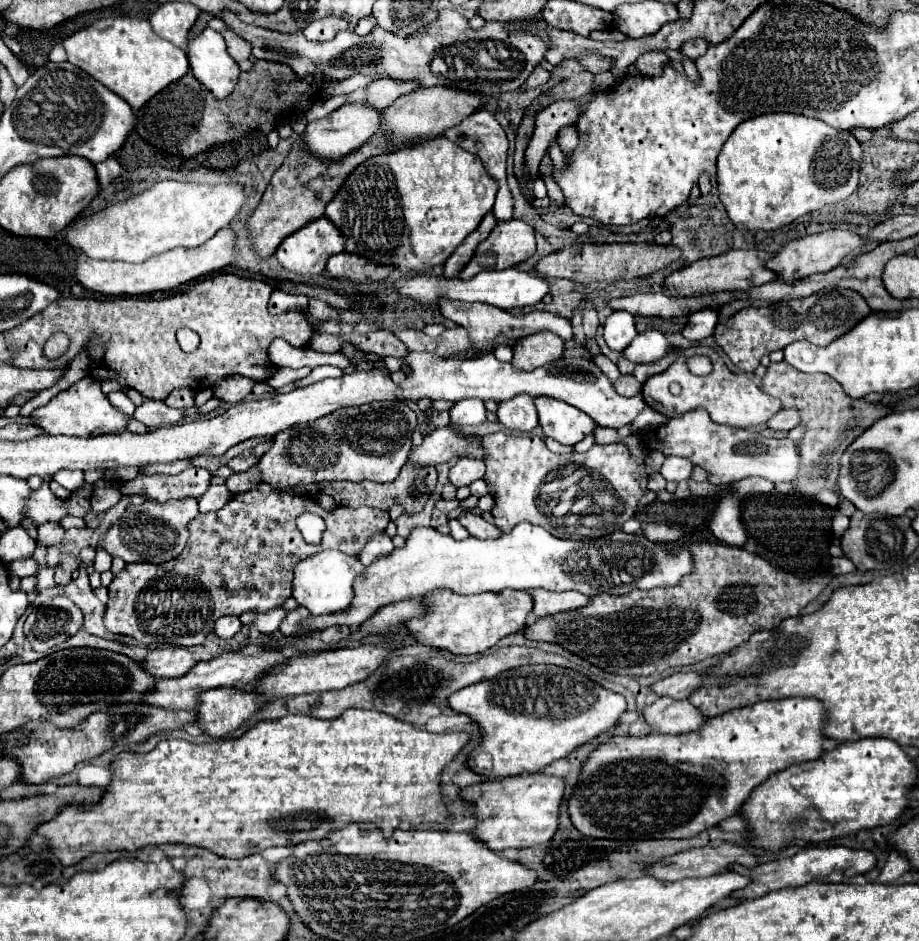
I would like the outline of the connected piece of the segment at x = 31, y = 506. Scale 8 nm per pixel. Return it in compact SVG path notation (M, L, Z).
M51 478L43 479L42 487L38 491L32 491L28 499L26 517L32 517L36 525L42 525L46 521L60 521L64 517L84 517L90 509L90 485L80 487L78 491L72 491L68 499L58 499L50 490Z

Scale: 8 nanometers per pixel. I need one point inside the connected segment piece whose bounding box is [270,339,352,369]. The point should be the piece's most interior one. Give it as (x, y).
(281, 354)

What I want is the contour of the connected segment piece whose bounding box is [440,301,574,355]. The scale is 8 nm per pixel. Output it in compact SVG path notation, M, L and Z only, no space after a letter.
M440 301L440 309L442 309L444 317L448 317L450 321L462 325L468 331L468 337L470 337L470 343L472 343L470 351L474 355L488 353L492 349L492 343L500 335L508 337L510 341L516 339L516 337L538 333L538 331L552 331L552 333L560 335L562 339L570 339L574 335L572 325L570 325L568 319L546 313L546 311L532 311L532 313L524 313L524 315L512 315L508 311L502 311L502 309L486 305L486 303L458 303L458 301Z

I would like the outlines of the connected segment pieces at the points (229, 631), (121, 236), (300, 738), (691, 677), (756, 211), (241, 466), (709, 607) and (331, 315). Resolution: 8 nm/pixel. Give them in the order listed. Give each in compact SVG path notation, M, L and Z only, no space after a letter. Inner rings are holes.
M228 615L228 617L220 617L220 621L216 621L216 635L220 635L222 639L232 639L238 631L240 631L242 623L238 615Z
M160 181L150 189L134 195L126 201L118 201L100 213L90 217L80 217L72 221L66 229L66 239L72 247L84 251L92 259L120 259L128 263L140 263L154 255L160 255L174 247L198 247L216 235L222 227L228 227L236 217L240 207L246 201L246 193L242 185L236 183L220 183L220 185L198 185L198 183L182 183L182 181Z
M348 709L348 711L344 711L340 717L336 717L336 719L316 719L316 717L308 717L308 715L300 715L300 713L288 713L286 717L282 717L282 719L274 719L274 721L260 721L260 723L256 723L254 727L250 727L242 737L238 737L238 739L224 739L224 741L214 741L214 743L202 743L202 745L198 745L198 743L190 743L190 741L180 741L180 739L164 739L164 741L160 741L150 753L120 753L120 755L116 755L114 759L112 759L112 763L110 763L110 769L112 769L112 781L110 781L110 785L106 785L104 787L104 793L102 793L102 799L96 803L96 805L88 805L88 807L82 807L82 805L70 805L70 807L64 807L52 821L48 821L48 823L42 823L40 827L36 827L34 829L34 833L38 833L38 835L42 835L46 841L48 841L48 847L50 847L50 851L60 859L60 863L62 865L76 865L78 861L82 861L82 859L86 859L86 857L90 857L92 853L106 853L106 851L136 851L136 849L142 849L142 847L146 847L146 845L162 845L162 843L184 843L184 845L196 845L196 847L204 847L204 849L208 849L208 851L212 851L214 855L218 855L218 857L226 857L226 859L242 859L242 857L246 857L246 855L254 855L254 853L260 853L262 849L268 849L268 847L278 847L278 845L296 845L296 843L302 843L302 841L308 841L308 839L324 839L330 831L334 831L334 829L340 829L340 827L344 827L344 825L348 825L348 823L374 823L376 827L380 827L380 831L384 833L384 837L390 837L392 835L392 831L402 823L402 821L406 821L406 823L410 823L410 825L420 825L422 821L428 821L428 823L438 823L440 819L444 819L446 817L446 809L444 809L444 805L442 805L442 799L440 799L440 781L438 781L438 777L440 777L440 773L442 773L442 769L444 769L444 765L446 763L450 763L456 755L458 755L458 751L464 747L464 743L468 741L468 733L428 733L428 731L424 731L424 729L416 729L414 725L408 725L408 723L404 723L404 721L398 721L398 719L394 719L392 715L386 715L386 713L380 713L380 711L362 711L362 709Z
M674 673L650 685L650 689L658 697L672 697L672 699L686 699L694 689L700 687L704 681L702 673Z
M764 113L742 121L724 143L716 163L720 201L740 229L780 229L806 213L846 199L858 185L860 157L862 149L852 133L796 113Z
M248 449L248 451L246 451L246 455L238 455L238 457L234 457L228 465L230 465L234 471L238 471L238 473L240 473L240 471L248 471L250 467L258 465L258 461L260 461L260 459L254 455L254 451L252 451L252 449Z
M690 543L682 549L688 549L692 555L692 573L682 577L674 587L656 587L648 591L632 589L624 595L596 593L590 597L590 603L580 609L562 611L534 619L522 629L526 639L558 643L572 655L586 659L588 663L600 667L612 675L654 675L672 667L692 665L706 657L730 653L734 647L742 645L752 633L762 629L776 629L784 619L800 615L800 611L820 595L828 585L828 575L818 575L814 579L798 579L792 573L786 573L774 567L764 557L752 555L742 547L728 547L722 543Z
M310 299L308 305L308 313L312 313L312 317L316 317L318 321L326 321L326 319L338 319L340 317L340 309L328 305L322 299Z

